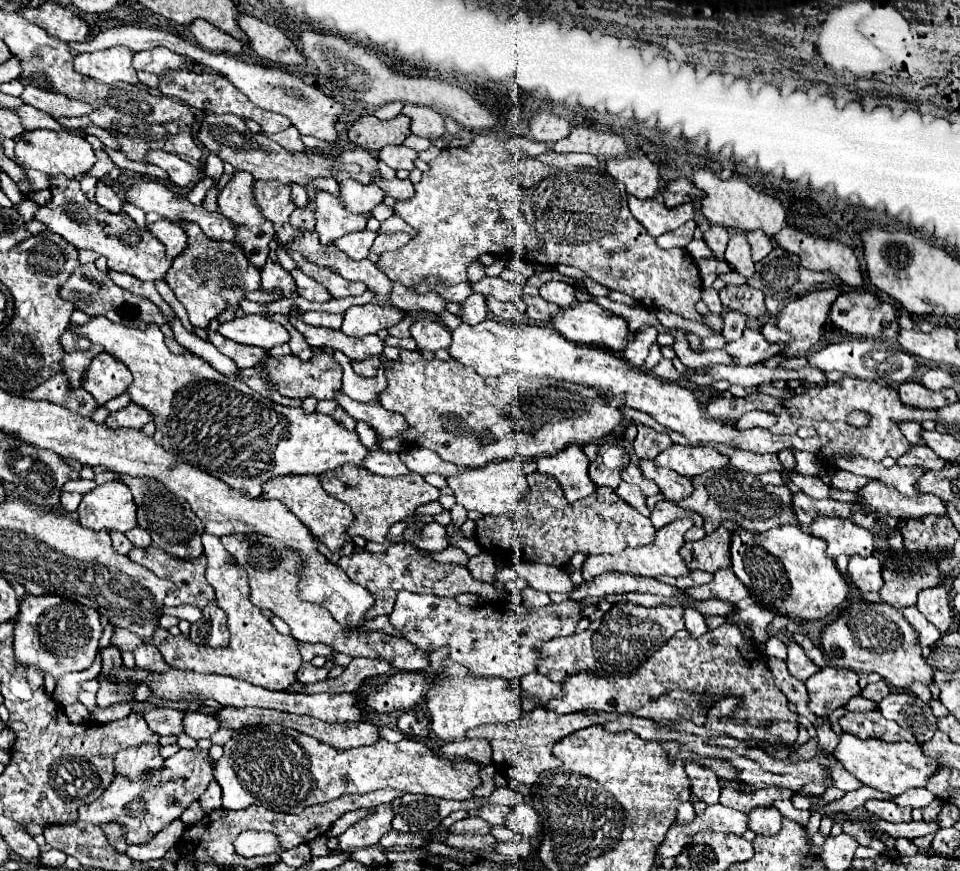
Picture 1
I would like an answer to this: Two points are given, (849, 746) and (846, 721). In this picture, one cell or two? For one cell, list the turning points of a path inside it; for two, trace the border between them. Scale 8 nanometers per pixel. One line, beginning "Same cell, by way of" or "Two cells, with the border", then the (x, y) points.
Two cells, with the border (843, 732), (859, 737), (861, 740), (868, 740), (874, 738), (877, 740), (887, 741), (890, 743), (895, 743), (898, 741), (915, 740)

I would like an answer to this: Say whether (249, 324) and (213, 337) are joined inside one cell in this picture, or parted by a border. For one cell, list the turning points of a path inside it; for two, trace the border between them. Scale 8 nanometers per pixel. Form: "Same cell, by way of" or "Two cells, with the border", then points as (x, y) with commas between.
Two cells, with the border (218, 332), (221, 336), (226, 337), (226, 339), (235, 341), (236, 343), (242, 343), (242, 345), (260, 347), (260, 349), (265, 349), (267, 352)

